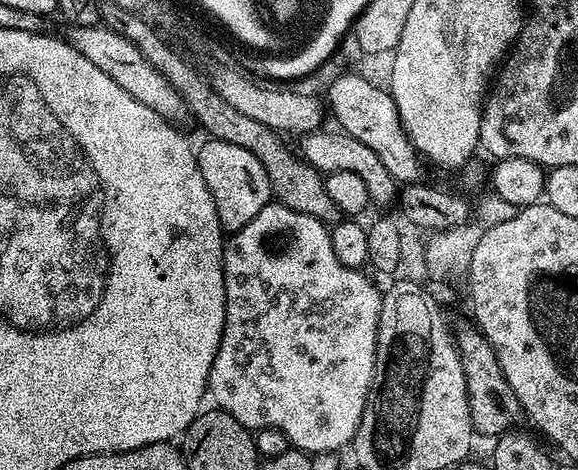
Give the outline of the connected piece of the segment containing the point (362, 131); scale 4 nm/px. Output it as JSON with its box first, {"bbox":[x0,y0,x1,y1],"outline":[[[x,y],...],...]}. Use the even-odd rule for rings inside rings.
{"bbox":[326,72,421,183],"outline":[[[346,72],[329,82],[327,87],[326,105],[329,114],[336,118],[338,129],[343,133],[353,136],[353,140],[361,140],[361,144],[373,148],[381,159],[381,164],[389,168],[389,172],[395,178],[396,183],[420,181],[419,165],[421,159],[415,151],[415,146],[409,140],[405,128],[399,119],[397,104],[391,99],[390,89],[378,86],[367,78],[355,74],[359,72]]]}

